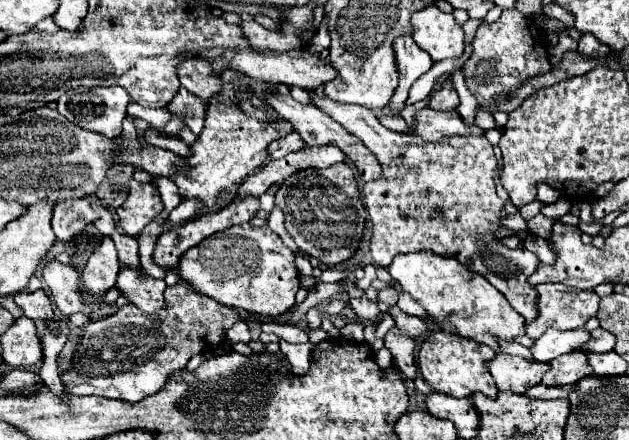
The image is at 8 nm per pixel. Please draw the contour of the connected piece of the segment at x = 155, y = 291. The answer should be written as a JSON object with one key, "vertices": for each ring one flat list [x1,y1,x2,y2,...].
{"vertices":[[124,268,118,274,116,286,120,288,122,296,130,298,134,306,138,306,140,310,144,310,148,314,166,306,166,302,164,302,166,282,164,280,154,280,144,272,138,274,136,270]]}

